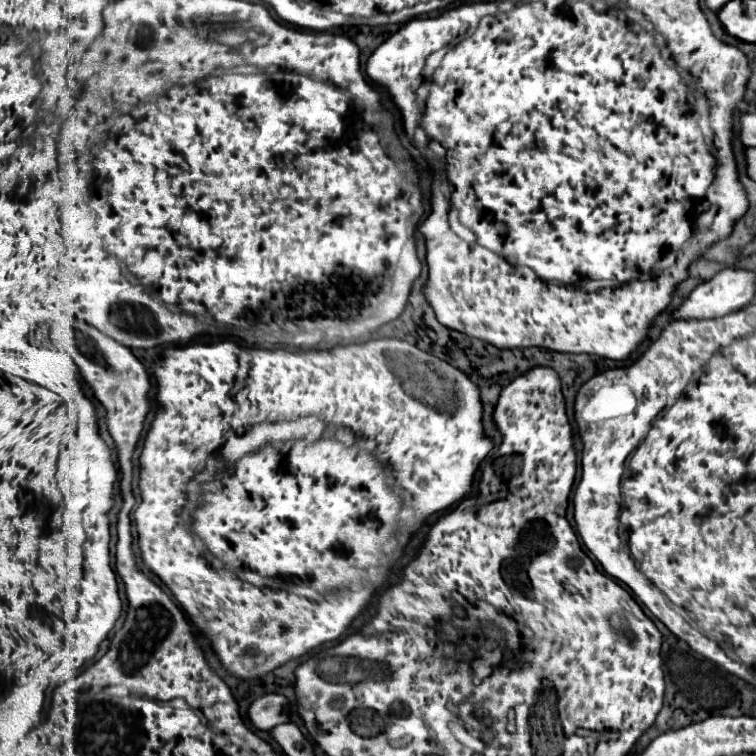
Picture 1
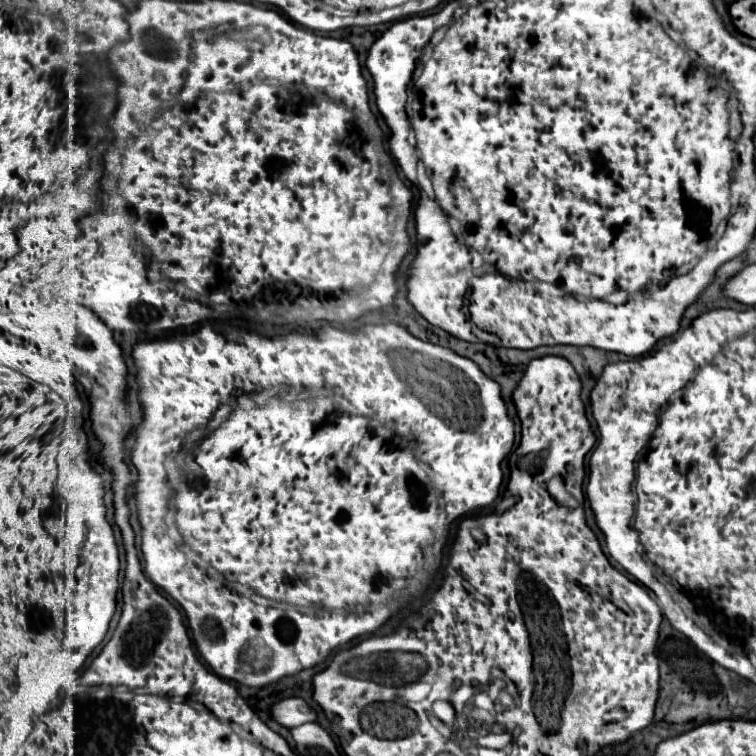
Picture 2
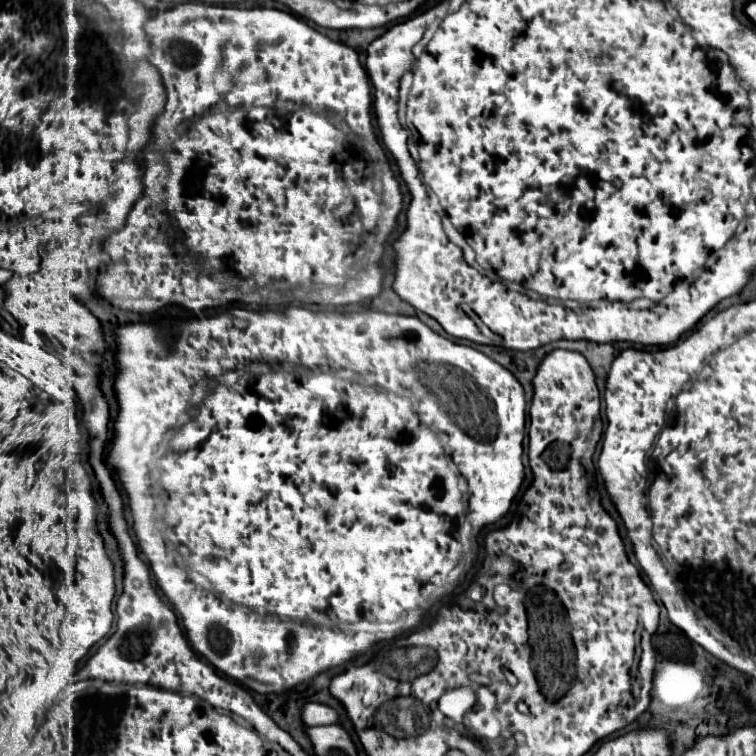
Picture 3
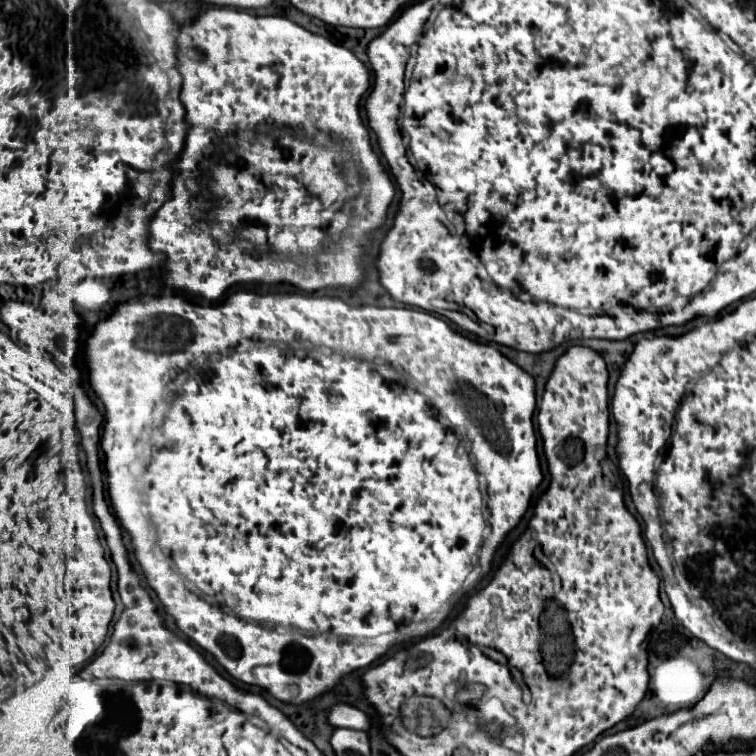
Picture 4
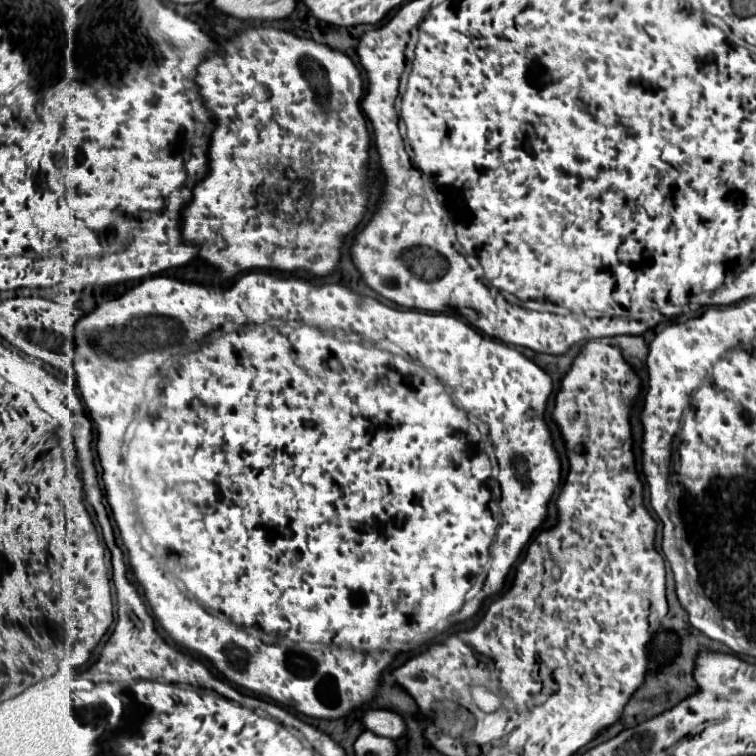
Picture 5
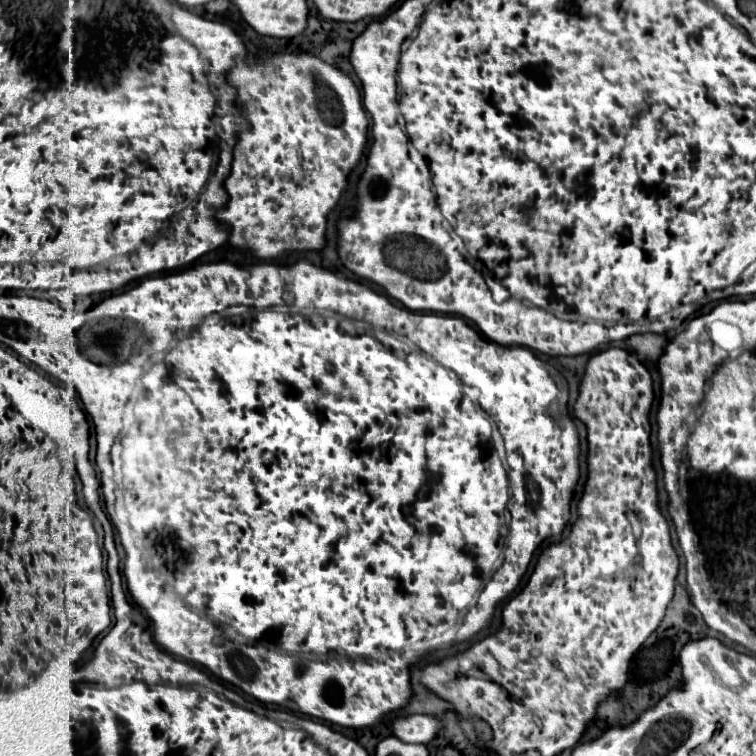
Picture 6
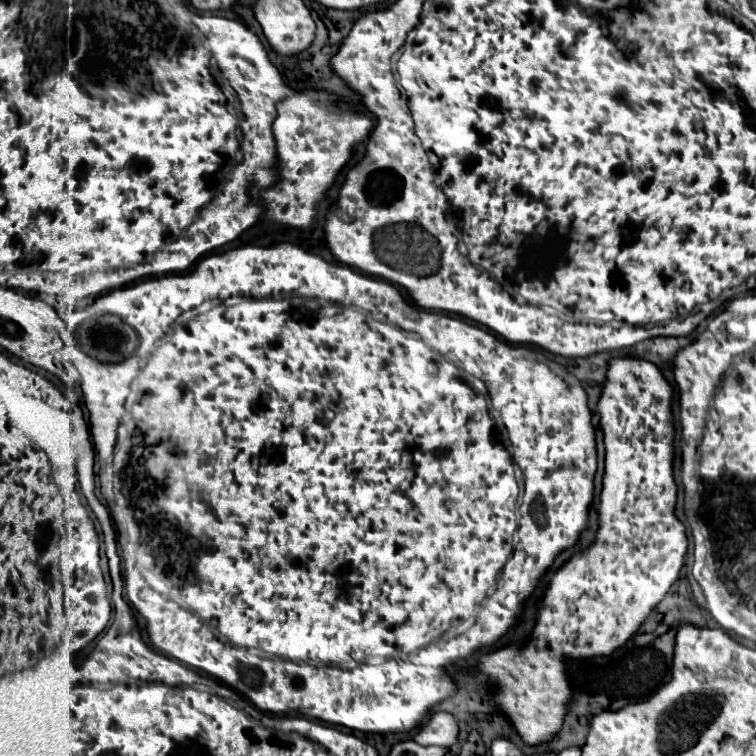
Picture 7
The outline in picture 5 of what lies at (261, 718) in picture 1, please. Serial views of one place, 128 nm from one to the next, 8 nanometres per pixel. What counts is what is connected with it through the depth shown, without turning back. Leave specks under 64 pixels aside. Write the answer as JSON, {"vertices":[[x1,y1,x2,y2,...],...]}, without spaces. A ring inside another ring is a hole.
{"vertices":[[374,708,364,710,360,716,360,722,366,730,384,738,400,738,406,730,402,716,390,710,374,710]]}

